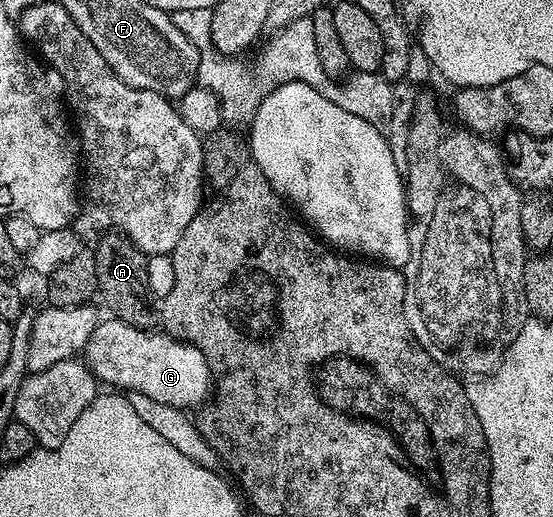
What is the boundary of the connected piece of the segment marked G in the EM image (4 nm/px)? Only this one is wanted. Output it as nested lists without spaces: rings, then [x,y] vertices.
[[[108,316],[105,319],[105,322],[104,319],[97,321],[88,345],[82,351],[83,361],[97,383],[104,385],[105,382],[108,385],[105,387],[117,391],[150,396],[150,400],[167,406],[200,408],[209,401],[213,389],[212,373],[198,348],[189,342],[179,342],[167,332],[155,334],[155,329],[131,326],[121,318]]]

